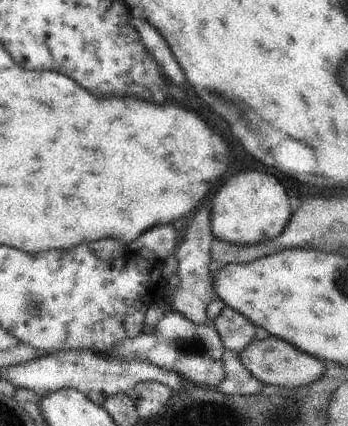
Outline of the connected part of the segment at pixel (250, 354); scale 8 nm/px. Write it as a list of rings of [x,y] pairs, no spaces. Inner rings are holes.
[[[270,336],[262,341],[254,341],[240,353],[241,362],[247,367],[247,370],[256,376],[262,383],[283,385],[286,387],[305,387],[313,381],[317,381],[325,373],[325,365],[321,359],[303,353],[301,349],[293,347],[291,343],[279,339],[279,337]]]

